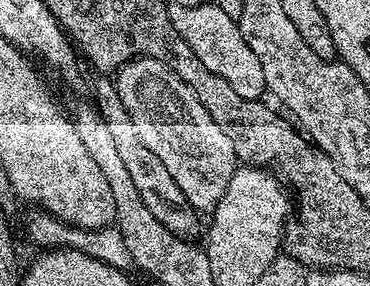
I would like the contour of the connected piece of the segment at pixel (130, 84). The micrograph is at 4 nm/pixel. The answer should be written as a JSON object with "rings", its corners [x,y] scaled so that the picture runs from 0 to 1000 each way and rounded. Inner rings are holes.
{"rings":[[[373,199],[314,245],[305,273],[324,360],[346,374],[357,434],[378,486],[443,584],[454,584],[476,654],[497,668],[497,696],[530,738],[576,738],[638,587],[632,517],[616,472],[573,430],[573,402],[551,388],[551,360],[443,220],[408,199]]]}

